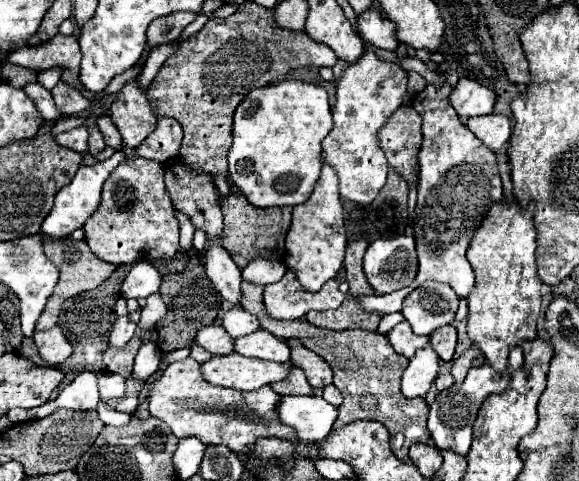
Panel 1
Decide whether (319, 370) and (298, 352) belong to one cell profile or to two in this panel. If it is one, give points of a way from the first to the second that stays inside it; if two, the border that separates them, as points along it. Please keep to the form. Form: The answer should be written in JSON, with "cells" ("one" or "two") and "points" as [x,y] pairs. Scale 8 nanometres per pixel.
{"cells":"one","points":[[311,358]]}

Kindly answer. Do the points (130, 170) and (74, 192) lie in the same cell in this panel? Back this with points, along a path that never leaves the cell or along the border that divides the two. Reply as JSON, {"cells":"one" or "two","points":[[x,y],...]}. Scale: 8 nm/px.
{"cells":"two","points":[[82,228],[88,221],[88,218],[91,218],[100,207],[104,182],[108,180],[110,174],[117,168],[117,165],[123,164],[127,158]]}

